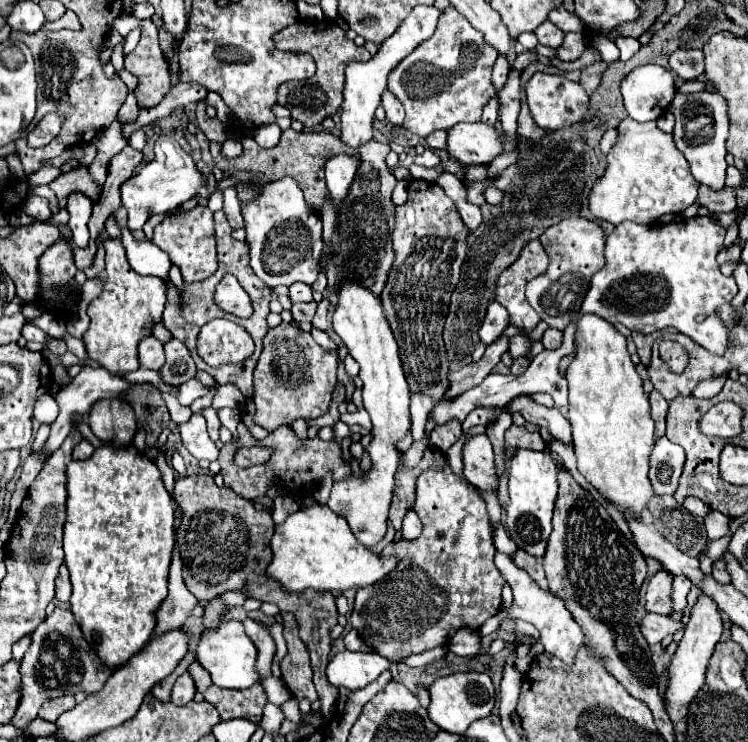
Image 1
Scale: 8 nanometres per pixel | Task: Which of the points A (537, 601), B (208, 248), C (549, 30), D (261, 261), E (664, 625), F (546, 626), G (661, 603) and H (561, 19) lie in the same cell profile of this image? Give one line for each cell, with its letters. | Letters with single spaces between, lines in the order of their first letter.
A F
B
C
D
E
G
H

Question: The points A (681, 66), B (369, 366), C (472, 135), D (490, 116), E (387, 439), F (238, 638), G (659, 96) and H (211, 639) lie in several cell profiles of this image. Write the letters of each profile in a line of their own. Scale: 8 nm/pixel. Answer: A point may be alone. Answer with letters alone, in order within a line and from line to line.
A
B E
C
D
F H
G

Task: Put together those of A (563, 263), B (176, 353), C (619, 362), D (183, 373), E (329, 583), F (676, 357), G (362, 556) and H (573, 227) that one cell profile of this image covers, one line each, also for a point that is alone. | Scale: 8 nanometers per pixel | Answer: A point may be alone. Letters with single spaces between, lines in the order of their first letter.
A H
B D
C
E G
F

